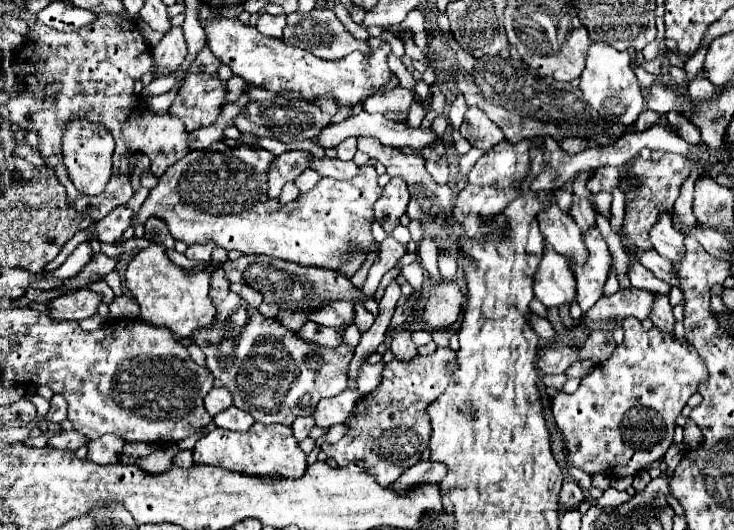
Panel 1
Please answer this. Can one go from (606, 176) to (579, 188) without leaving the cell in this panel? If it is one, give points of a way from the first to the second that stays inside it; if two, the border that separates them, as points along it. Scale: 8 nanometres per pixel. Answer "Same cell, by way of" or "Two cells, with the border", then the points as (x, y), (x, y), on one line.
Two cells, with the border (591, 194), (587, 187), (587, 183), (594, 174), (594, 171)

